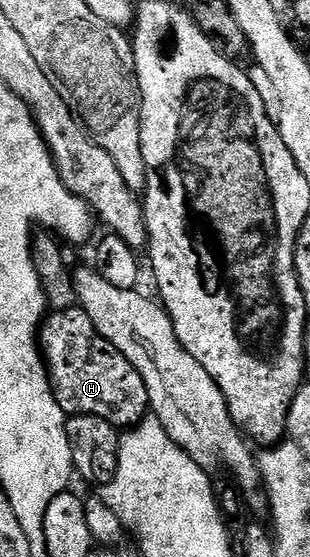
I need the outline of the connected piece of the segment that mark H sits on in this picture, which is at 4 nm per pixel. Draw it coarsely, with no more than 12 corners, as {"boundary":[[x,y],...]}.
{"boundary":[[75,307],[38,334],[66,415],[127,431],[149,416],[142,375]]}

